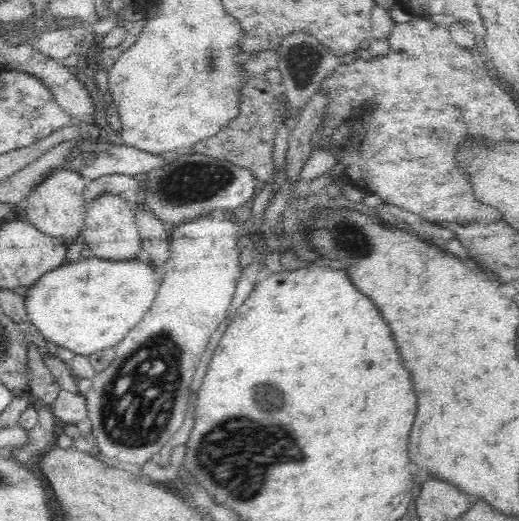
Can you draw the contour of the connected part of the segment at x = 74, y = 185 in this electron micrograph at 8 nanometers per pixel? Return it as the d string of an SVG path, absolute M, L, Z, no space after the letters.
M54 169L27 196L26 220L44 235L62 238L66 245L77 242L83 232L85 217L84 189L87 183L84 177L72 169Z

